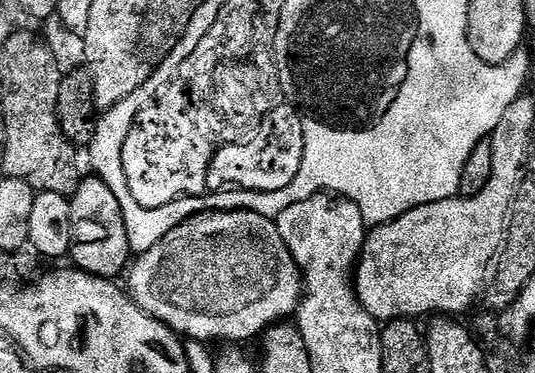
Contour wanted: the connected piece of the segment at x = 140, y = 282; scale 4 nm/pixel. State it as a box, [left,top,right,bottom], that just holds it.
[128,211,304,345]

